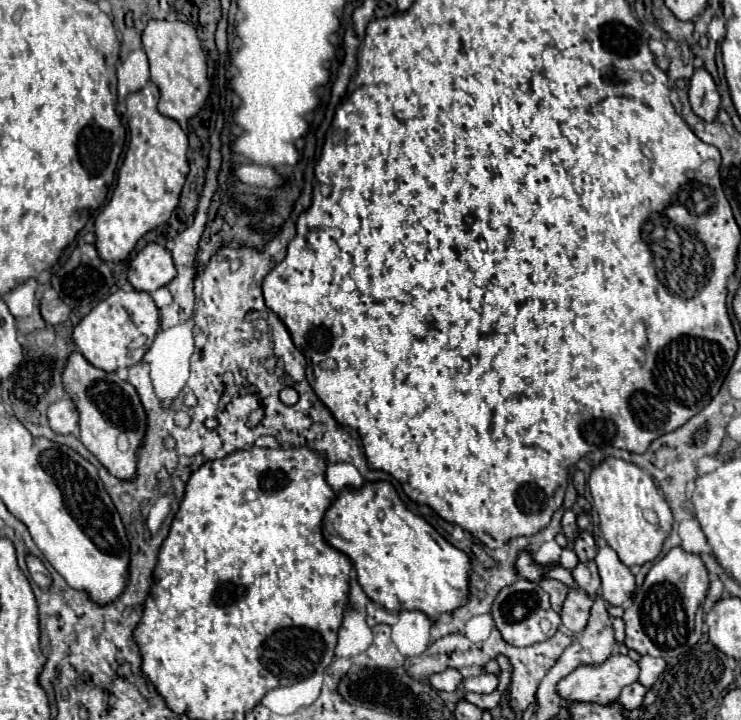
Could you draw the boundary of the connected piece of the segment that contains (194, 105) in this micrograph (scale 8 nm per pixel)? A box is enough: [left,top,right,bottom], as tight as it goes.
[142,20,210,124]

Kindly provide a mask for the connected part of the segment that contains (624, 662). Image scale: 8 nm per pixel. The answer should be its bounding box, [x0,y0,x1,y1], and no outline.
[556,654,638,704]

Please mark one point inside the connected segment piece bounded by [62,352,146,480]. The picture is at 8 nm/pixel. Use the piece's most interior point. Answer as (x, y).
(112, 423)

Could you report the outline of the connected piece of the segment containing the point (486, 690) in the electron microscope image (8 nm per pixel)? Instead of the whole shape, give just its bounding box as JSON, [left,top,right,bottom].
[462,672,498,694]

